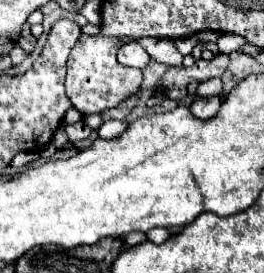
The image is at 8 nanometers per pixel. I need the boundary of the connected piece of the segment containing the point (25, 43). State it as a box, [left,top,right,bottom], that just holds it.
[19,24,37,52]

